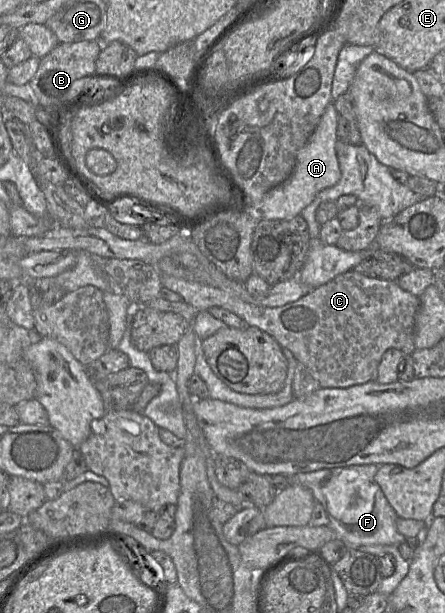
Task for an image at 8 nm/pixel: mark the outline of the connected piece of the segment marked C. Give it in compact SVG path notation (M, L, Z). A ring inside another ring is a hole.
M348 271L311 290L295 302L281 307L262 307L244 302L218 288L198 282L161 275L163 287L179 294L198 311L220 307L235 313L247 326L254 326L272 336L282 348L292 352L295 359L319 383L321 388L347 388L375 381L379 363L388 349L398 349L410 355L415 350L414 324L420 305L419 297L400 288L397 282L368 277Z

